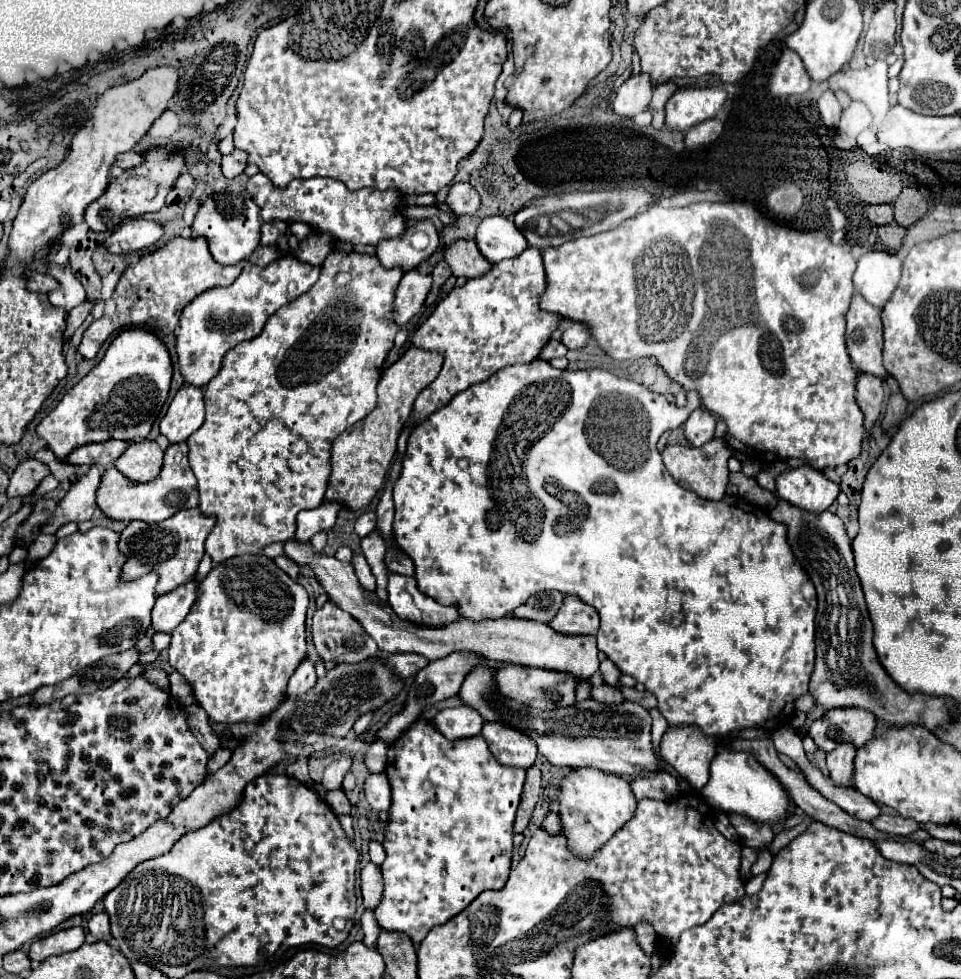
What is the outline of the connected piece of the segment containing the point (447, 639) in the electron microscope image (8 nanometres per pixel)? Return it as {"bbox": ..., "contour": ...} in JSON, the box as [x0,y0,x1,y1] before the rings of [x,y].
{"bbox":[285,539,599,679],"contour":[[[295,539],[285,543],[285,555],[293,559],[297,565],[311,567],[315,577],[325,587],[329,599],[335,605],[339,605],[343,611],[353,615],[363,625],[363,629],[373,637],[373,641],[379,645],[381,651],[387,651],[387,653],[411,651],[427,657],[429,661],[441,659],[453,651],[473,651],[491,661],[507,661],[507,663],[525,665],[525,667],[563,671],[573,675],[575,679],[589,679],[599,669],[597,643],[593,635],[563,635],[549,629],[549,625],[545,623],[517,619],[515,615],[507,615],[501,619],[483,619],[483,621],[457,619],[455,623],[439,629],[421,627],[411,621],[399,619],[389,605],[381,603],[377,593],[363,589],[357,581],[355,567],[351,561],[343,563],[343,561],[337,561],[335,557],[321,557],[319,553],[311,551],[309,543],[301,545]]]}

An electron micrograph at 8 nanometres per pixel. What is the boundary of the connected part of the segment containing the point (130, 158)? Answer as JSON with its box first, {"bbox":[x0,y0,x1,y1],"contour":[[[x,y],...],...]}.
{"bbox":[117,151,143,169],"contour":[[[133,151],[123,153],[123,155],[117,159],[117,167],[121,167],[121,169],[131,169],[131,167],[137,167],[137,165],[141,165],[141,163],[143,163],[143,155],[141,155],[141,153],[133,153]]]}

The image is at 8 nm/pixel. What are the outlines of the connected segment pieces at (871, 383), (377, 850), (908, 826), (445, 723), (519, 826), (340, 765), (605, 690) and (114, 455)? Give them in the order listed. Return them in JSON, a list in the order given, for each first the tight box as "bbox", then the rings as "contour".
[{"bbox":[857,373,883,429],"contour":[[[861,373],[857,377],[857,403],[865,413],[865,427],[871,429],[881,417],[883,407],[883,381],[873,375]]]},{"bbox":[369,841,387,865],"contour":[[[371,841],[371,845],[369,845],[369,857],[377,865],[381,865],[385,861],[387,855],[385,855],[385,849],[383,849],[383,845],[379,841]]]},{"bbox":[873,813,921,837],"contour":[[[883,813],[881,817],[877,817],[877,821],[873,821],[873,825],[879,831],[891,833],[891,835],[905,835],[905,837],[909,837],[921,829],[921,825],[917,821],[905,819],[901,815],[889,815],[889,813]]]},{"bbox":[433,705,483,739],"contour":[[[467,705],[439,711],[437,717],[433,719],[433,723],[449,739],[463,739],[463,737],[479,735],[481,727],[483,727],[481,715]]]},{"bbox":[515,767,541,833],"contour":[[[529,767],[527,769],[527,781],[523,787],[523,797],[521,797],[521,805],[517,809],[517,819],[515,819],[515,833],[523,833],[531,813],[537,805],[539,799],[539,791],[541,791],[541,771],[537,767]]]},{"bbox":[321,755,353,791],"contour":[[[345,755],[338,760],[333,761],[325,773],[323,773],[323,779],[321,779],[321,785],[325,791],[333,791],[333,789],[341,789],[341,781],[343,781],[343,775],[347,773],[352,764],[353,756]]]},{"bbox":[591,685,625,705],"contour":[[[601,685],[601,687],[593,687],[591,691],[591,697],[599,703],[605,703],[605,705],[621,705],[625,701],[625,697],[621,695],[619,689],[611,687],[611,685]]]},{"bbox":[65,439,129,467],"contour":[[[109,439],[105,443],[89,443],[89,445],[83,445],[81,449],[75,449],[65,459],[65,463],[111,467],[127,447],[129,447],[129,443],[127,441],[119,441],[119,439]]]}]

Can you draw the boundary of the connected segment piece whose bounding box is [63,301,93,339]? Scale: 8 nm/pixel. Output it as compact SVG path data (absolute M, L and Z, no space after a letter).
M85 301L85 305L79 305L77 309L71 309L71 313L67 315L67 329L65 329L65 333L63 333L63 337L65 339L69 339L75 331L77 331L77 327L85 321L85 317L89 315L89 311L91 311L91 303L89 301Z

